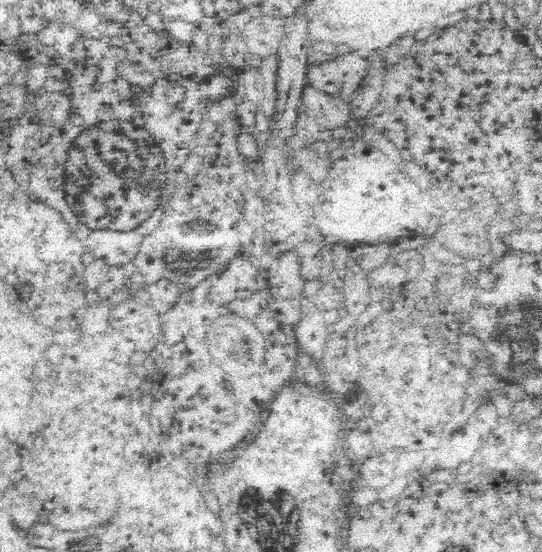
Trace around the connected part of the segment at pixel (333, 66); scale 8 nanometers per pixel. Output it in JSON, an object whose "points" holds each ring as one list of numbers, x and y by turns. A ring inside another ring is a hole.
{"points":[[344,49,334,60,324,64,306,64,304,87,330,96,351,99,364,78,364,54]]}

